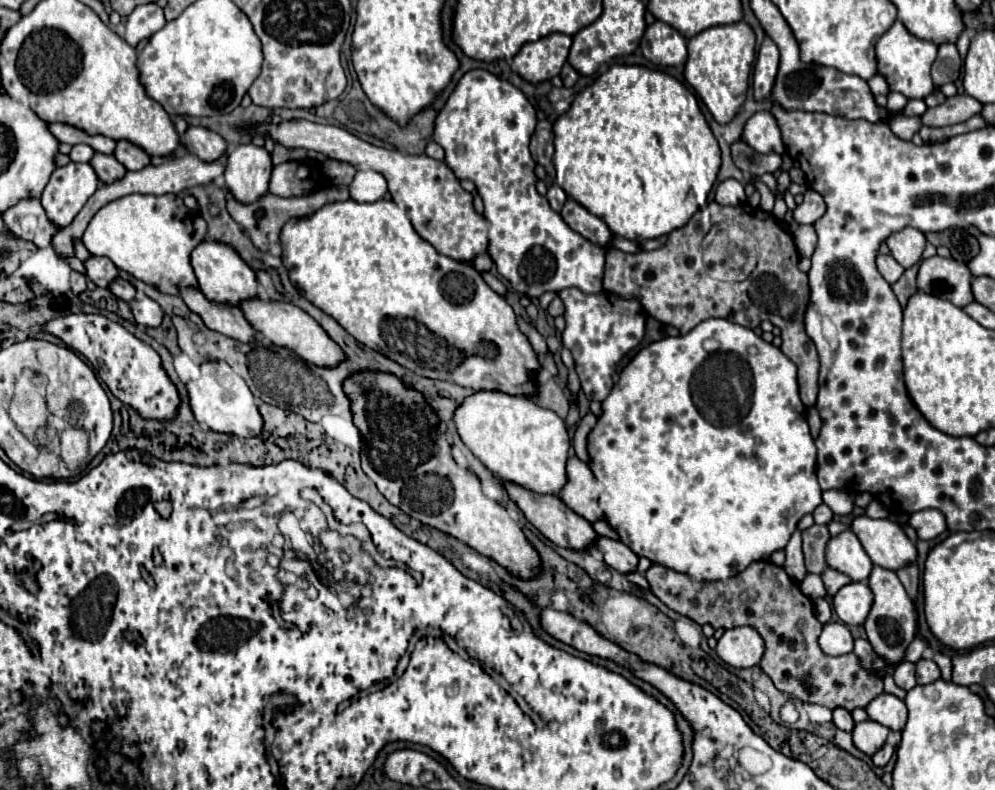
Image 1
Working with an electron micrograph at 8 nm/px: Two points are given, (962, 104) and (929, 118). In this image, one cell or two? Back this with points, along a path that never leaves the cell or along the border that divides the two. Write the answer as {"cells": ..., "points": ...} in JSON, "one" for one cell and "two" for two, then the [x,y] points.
{"cells":"one","points":[[945,114]]}

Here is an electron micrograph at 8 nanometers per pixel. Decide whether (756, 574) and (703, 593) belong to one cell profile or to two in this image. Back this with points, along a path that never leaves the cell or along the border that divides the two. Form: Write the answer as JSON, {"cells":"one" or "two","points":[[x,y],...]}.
{"cells":"one","points":[[730,588]]}

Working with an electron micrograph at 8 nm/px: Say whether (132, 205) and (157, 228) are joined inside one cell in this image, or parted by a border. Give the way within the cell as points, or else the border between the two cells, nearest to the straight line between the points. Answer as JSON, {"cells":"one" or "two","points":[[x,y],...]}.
{"cells":"one","points":[[142,216]]}

